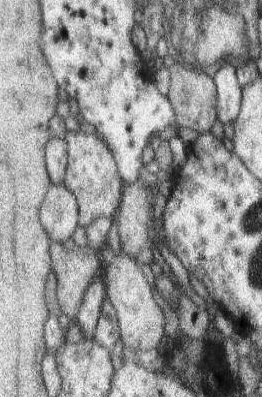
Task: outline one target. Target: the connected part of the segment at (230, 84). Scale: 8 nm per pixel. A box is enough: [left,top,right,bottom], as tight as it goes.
[215,63,245,124]

